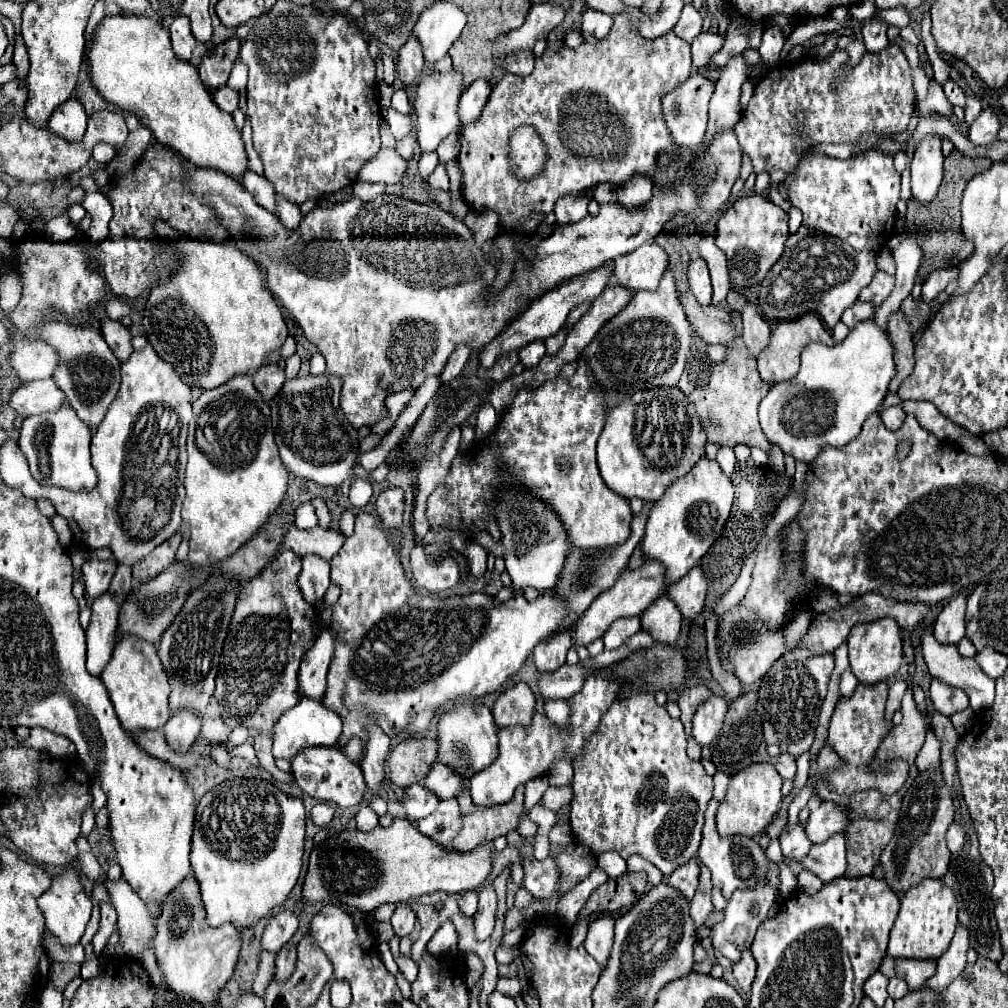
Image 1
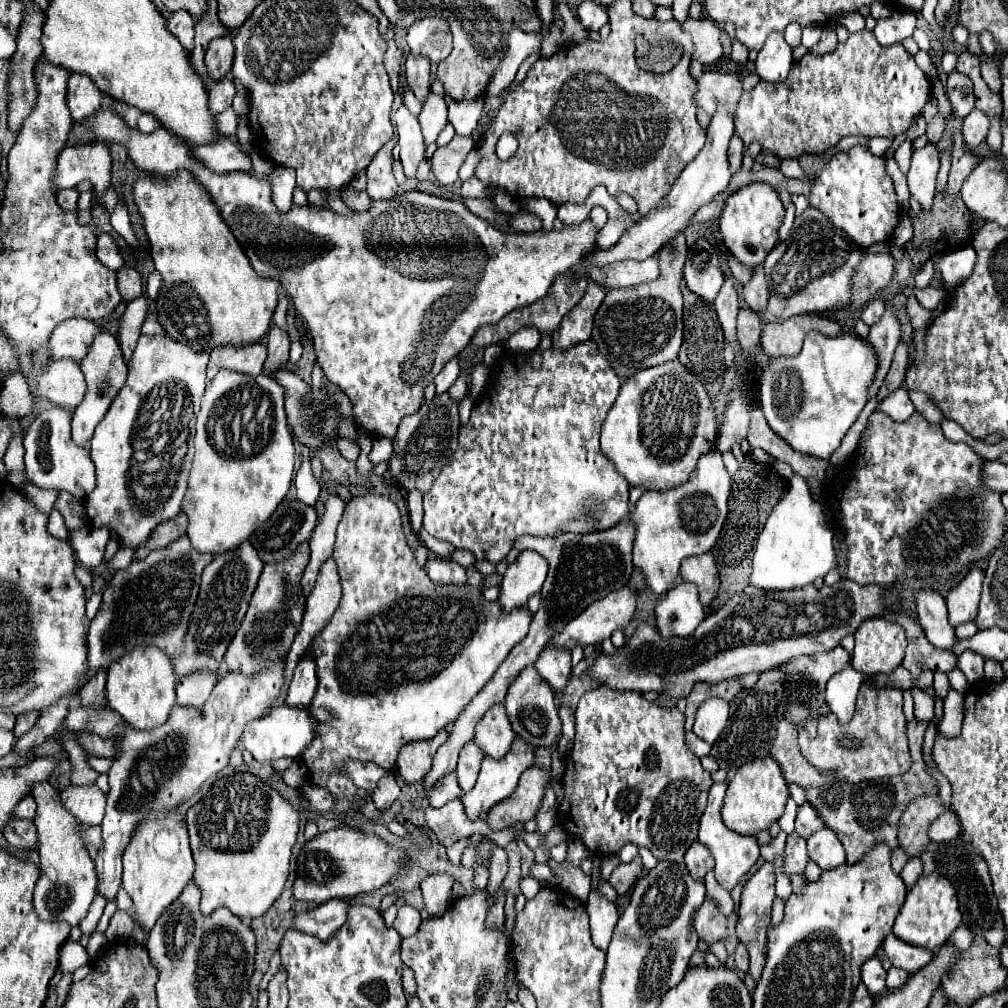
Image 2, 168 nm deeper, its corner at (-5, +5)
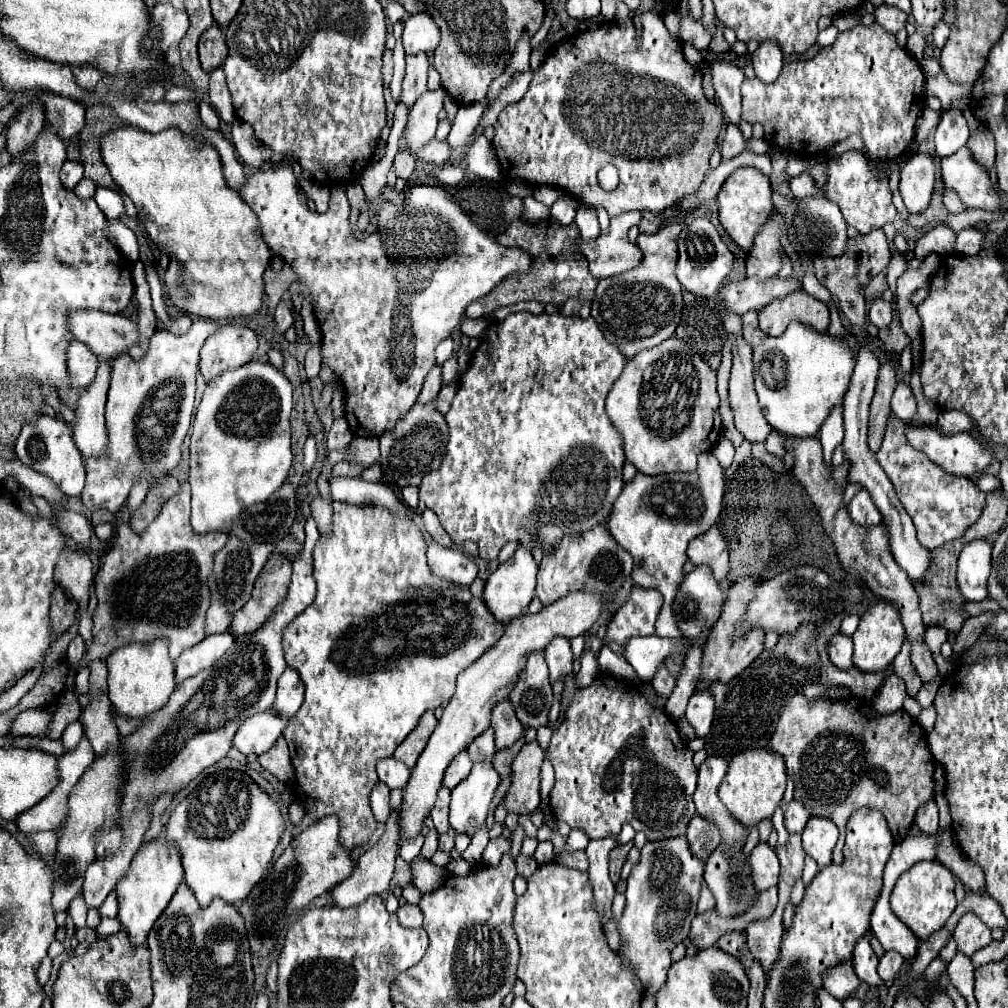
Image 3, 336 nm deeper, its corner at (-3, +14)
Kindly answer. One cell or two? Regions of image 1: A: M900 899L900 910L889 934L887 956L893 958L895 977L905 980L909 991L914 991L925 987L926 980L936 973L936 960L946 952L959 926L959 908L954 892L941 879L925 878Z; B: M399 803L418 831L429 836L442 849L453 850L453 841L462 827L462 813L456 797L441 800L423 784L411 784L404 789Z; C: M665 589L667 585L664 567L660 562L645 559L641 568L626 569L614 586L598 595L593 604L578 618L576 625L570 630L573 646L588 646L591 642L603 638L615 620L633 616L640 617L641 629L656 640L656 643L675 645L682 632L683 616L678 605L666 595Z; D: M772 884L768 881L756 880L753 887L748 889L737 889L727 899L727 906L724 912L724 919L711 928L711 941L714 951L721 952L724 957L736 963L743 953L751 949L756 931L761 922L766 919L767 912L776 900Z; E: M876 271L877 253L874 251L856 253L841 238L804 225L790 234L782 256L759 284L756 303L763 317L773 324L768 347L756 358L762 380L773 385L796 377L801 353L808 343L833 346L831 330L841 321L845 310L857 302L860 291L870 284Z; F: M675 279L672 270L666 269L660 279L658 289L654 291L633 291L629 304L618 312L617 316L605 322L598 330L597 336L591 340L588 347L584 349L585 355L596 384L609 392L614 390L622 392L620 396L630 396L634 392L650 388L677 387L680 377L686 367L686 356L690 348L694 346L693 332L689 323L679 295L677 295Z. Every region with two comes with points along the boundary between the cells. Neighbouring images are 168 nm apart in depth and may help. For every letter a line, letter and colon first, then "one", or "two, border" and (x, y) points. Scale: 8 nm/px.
A: two, border (893, 959), (895, 957), (905, 957), (933, 959), (935, 961)
B: two, border (441, 800), (433, 811), (414, 822)
C: two, border (664, 593), (661, 593), (638, 615)
D: one
E: two, border (773, 324), (778, 321), (790, 320), (804, 314), (813, 313), (830, 331)
F: one

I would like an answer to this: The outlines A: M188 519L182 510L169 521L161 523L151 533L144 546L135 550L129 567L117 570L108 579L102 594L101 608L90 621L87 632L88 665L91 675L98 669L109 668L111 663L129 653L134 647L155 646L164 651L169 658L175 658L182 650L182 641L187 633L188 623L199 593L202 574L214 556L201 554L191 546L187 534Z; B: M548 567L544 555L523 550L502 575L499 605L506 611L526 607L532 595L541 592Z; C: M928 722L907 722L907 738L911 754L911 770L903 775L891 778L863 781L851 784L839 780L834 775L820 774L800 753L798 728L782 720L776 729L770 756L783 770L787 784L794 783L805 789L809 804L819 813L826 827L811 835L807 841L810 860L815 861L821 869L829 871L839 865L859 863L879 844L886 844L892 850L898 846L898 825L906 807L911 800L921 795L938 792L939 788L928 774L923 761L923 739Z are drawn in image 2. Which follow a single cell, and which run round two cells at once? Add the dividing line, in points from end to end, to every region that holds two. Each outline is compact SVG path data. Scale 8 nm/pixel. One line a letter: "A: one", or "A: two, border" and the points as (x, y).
A: two, border (185, 535), (175, 540), (169, 546), (155, 550), (142, 559), (134, 558)
B: one
C: two, border (826, 826), (838, 836), (844, 848), (846, 861)

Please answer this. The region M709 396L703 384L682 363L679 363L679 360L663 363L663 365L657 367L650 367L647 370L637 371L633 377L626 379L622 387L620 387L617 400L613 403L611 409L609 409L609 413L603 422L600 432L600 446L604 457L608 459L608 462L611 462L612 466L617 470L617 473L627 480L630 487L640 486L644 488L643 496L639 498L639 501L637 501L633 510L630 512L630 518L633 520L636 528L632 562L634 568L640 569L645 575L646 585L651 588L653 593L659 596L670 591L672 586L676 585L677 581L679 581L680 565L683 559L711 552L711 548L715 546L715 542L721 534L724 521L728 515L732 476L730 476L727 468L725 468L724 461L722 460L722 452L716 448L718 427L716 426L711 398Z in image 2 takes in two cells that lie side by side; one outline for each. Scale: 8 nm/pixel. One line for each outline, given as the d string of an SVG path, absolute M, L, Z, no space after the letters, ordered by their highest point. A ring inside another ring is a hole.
M679 360L635 372L620 387L617 400L603 422L600 432L601 452L630 487L666 491L685 483L696 469L701 455L716 448L718 427L709 396L703 384Z
M714 448L701 455L696 469L685 483L677 484L666 491L644 490L643 496L639 498L630 512L630 518L636 528L632 562L634 568L643 572L646 577L646 585L651 588L653 593L662 596L677 584L683 559L711 552L728 515L731 488L732 476L725 468L722 452Z

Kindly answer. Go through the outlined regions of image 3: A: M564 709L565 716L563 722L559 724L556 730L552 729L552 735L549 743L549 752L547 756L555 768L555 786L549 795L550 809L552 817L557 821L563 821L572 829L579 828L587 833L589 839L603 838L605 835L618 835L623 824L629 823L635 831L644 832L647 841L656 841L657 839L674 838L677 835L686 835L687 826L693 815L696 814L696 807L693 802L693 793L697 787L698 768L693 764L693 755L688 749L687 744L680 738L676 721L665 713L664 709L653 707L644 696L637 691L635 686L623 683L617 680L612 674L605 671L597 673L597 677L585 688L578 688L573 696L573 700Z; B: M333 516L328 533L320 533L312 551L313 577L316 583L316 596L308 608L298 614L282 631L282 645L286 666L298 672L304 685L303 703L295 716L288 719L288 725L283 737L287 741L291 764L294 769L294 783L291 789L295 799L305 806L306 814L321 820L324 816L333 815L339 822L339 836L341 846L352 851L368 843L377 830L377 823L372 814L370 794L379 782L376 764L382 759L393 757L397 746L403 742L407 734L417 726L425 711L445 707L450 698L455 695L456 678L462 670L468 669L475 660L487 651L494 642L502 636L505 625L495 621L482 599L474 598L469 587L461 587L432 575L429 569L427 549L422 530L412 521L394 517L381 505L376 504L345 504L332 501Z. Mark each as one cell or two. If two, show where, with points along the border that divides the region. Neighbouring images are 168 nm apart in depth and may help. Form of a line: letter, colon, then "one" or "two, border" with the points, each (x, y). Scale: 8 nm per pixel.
A: one
B: one

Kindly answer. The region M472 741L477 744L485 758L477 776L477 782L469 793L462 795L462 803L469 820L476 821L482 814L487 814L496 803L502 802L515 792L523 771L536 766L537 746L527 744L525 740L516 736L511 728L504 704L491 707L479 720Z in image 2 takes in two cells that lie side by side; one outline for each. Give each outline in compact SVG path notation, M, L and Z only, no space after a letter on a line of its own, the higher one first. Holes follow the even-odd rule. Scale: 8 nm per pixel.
M497 704L479 720L472 741L477 744L483 755L499 760L509 752L516 737L504 704Z
M516 737L505 757L497 760L485 756L473 789L462 795L462 803L469 820L478 820L479 816L487 814L496 803L513 794L523 771L536 766L535 755L537 755L537 746L527 744L525 740Z

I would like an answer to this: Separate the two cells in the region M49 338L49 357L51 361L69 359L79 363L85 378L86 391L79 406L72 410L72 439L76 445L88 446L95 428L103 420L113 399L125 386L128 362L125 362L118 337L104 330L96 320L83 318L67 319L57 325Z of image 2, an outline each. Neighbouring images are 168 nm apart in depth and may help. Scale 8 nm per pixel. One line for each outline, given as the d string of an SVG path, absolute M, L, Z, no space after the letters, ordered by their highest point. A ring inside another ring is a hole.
M67 319L57 325L49 338L51 361L69 359L81 361L87 355L96 334L103 330L96 320Z
M102 330L93 338L87 355L78 361L81 373L85 378L86 391L79 406L72 410L72 439L76 445L88 446L93 437L95 428L103 420L113 399L119 394L120 388L125 386L128 374L128 362L125 362L118 337L111 332Z

